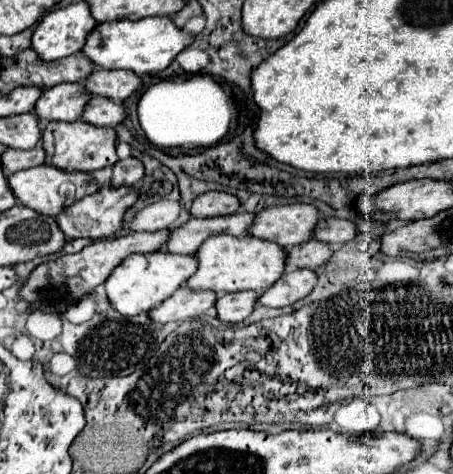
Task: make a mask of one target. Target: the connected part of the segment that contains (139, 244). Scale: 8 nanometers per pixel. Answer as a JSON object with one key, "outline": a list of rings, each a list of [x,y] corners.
{"outline":[[[168,230],[130,232],[128,236],[120,236],[120,238],[112,238],[112,240],[98,240],[98,242],[88,244],[84,250],[80,250],[76,254],[68,254],[68,256],[60,256],[56,260],[44,262],[30,274],[30,278],[22,286],[22,290],[20,290],[22,300],[30,302],[32,310],[40,308],[40,310],[46,310],[52,314],[60,314],[70,304],[78,302],[84,294],[92,292],[98,284],[102,284],[126,256],[136,254],[136,252],[154,252],[154,250],[162,248],[166,244],[168,234],[170,234]]]}

